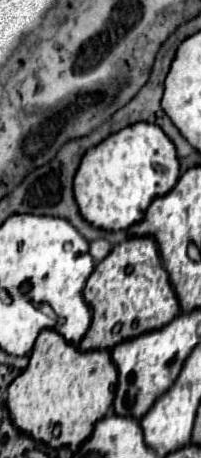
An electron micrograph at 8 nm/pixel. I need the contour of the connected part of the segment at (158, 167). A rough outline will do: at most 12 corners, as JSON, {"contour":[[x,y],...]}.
{"contour":[[134,123],[86,151],[80,215],[138,223],[180,177],[174,143]]}

